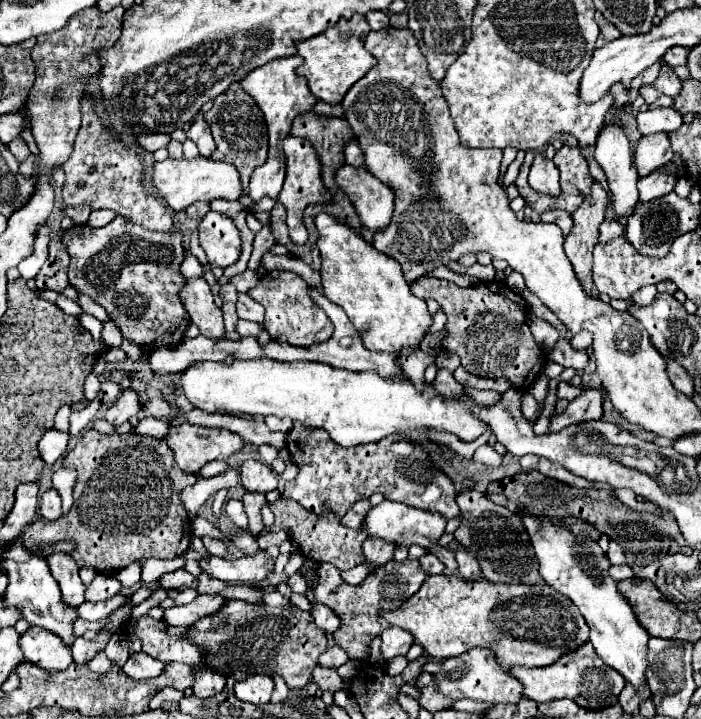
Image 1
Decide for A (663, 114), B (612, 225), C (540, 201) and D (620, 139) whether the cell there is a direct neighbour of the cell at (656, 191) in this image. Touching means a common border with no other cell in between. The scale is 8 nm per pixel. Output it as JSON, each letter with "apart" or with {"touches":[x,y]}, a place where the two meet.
{"A":"apart","B":"apart","C":"apart","D":{"touches":[637,189]}}

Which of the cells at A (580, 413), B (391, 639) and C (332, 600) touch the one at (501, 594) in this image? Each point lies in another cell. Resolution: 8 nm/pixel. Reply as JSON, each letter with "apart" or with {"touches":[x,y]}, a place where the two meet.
{"A":"apart","B":{"touches":[404,629]},"C":{"touches":[400,605]}}

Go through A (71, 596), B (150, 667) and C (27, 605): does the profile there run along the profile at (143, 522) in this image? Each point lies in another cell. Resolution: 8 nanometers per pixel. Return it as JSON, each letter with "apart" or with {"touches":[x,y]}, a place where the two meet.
{"A":{"touches":[75,560]},"B":"apart","C":{"touches":[29,551]}}

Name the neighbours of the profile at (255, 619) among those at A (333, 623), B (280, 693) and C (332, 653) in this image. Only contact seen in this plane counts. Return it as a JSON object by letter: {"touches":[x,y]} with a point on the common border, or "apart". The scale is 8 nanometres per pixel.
{"A":{"touches":[316,623]},"B":{"touches":[284,680]},"C":{"touches":[320,655]}}

